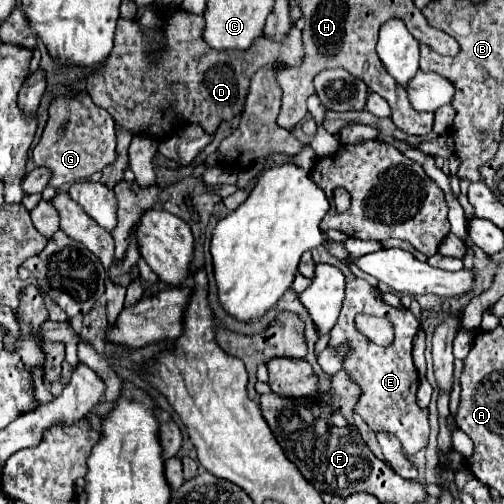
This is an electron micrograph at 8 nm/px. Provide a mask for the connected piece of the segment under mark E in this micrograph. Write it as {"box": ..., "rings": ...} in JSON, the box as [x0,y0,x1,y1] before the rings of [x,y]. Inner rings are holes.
{"box":[331,278,429,456],"rings":[[[357,278],[347,284],[343,308],[339,314],[337,324],[331,330],[331,346],[349,344],[351,352],[343,364],[343,368],[349,372],[349,376],[363,388],[363,394],[355,406],[355,412],[369,424],[369,428],[387,430],[395,434],[401,440],[403,452],[407,456],[419,452],[427,446],[429,438],[429,420],[427,410],[421,410],[415,402],[415,394],[419,388],[419,374],[413,364],[413,338],[419,330],[419,320],[411,314],[411,310],[393,308],[383,300],[383,292],[377,286],[371,286],[367,280]],[[367,314],[367,316],[381,316],[389,318],[395,330],[395,340],[391,346],[377,346],[373,344],[365,334],[361,334],[355,326],[355,316]]]}

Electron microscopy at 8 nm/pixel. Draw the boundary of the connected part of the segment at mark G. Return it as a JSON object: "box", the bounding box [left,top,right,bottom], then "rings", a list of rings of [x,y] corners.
{"box":[33,94,119,190],"rings":[[[87,94],[71,100],[57,98],[55,104],[51,104],[43,136],[33,148],[35,166],[47,166],[53,172],[49,186],[59,190],[65,184],[89,178],[93,172],[101,172],[117,158],[119,154],[115,138],[115,120],[107,110],[93,104]]]}

